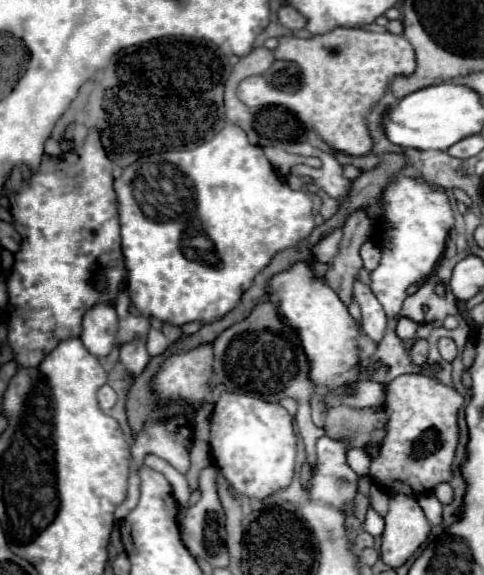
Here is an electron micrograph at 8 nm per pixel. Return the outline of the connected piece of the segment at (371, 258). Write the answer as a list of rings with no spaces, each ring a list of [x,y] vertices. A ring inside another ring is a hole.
[[[368,240],[368,242],[362,246],[360,256],[362,256],[364,266],[366,266],[368,270],[374,270],[374,268],[378,266],[378,262],[380,262],[380,248],[378,248],[374,242]]]

